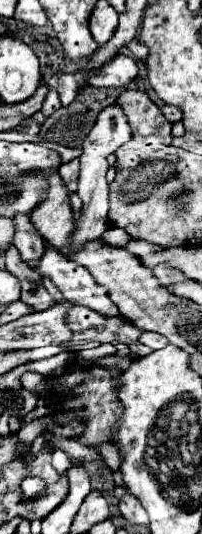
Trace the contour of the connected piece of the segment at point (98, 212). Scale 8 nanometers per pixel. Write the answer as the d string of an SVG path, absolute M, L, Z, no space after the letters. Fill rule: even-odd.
M117 103L101 109L93 129L89 131L89 135L83 141L83 153L81 153L81 175L79 175L79 197L83 201L83 215L77 219L77 231L75 231L75 247L83 245L89 239L101 237L107 231L109 225L109 217L107 217L107 209L109 209L109 187L105 181L105 173L109 169L107 157L113 155L121 145L125 145L127 141L131 141L131 125L127 121L127 115L123 111L123 107L119 107Z

